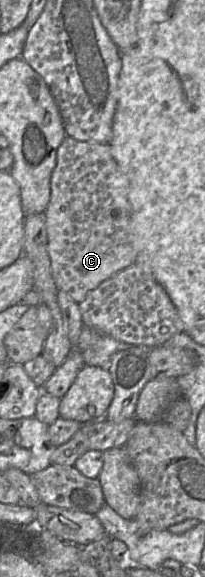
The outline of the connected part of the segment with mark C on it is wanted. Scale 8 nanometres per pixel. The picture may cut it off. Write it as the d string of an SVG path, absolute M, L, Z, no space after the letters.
M66 135L57 149L56 165L53 169L50 180L50 199L44 211L47 229L47 251L50 258L51 275L58 290L64 291L77 304L81 303L89 291L95 289L103 281L114 276L121 270L135 263L136 251L132 244L132 235L130 233L130 221L132 208L128 199L129 181L120 170L116 160L111 154L111 149L108 143L97 143L79 141Z

